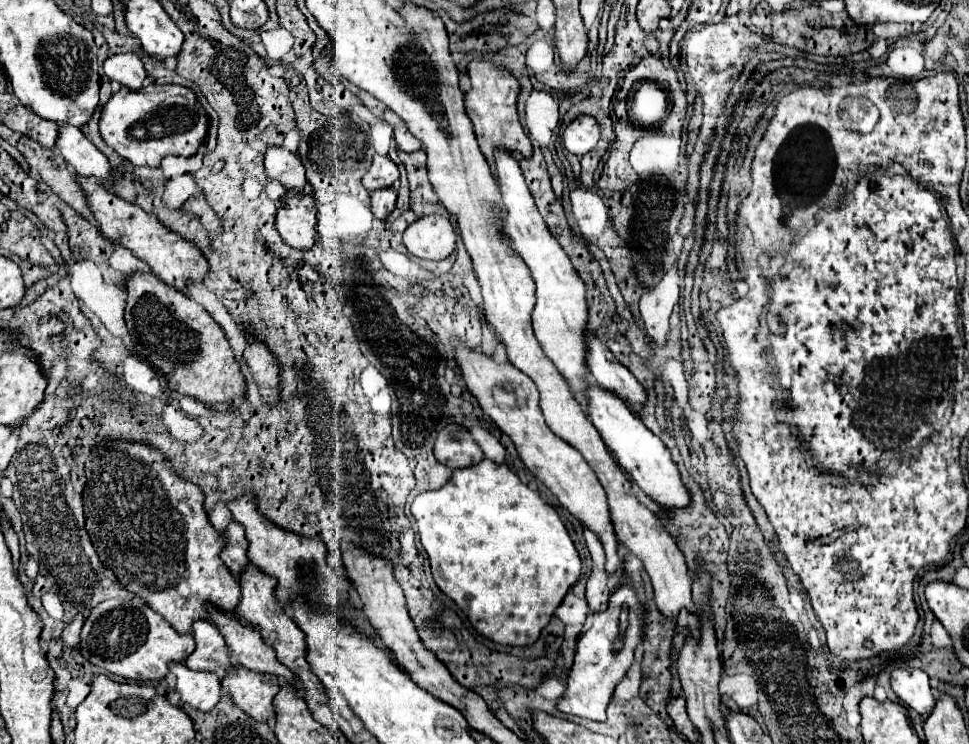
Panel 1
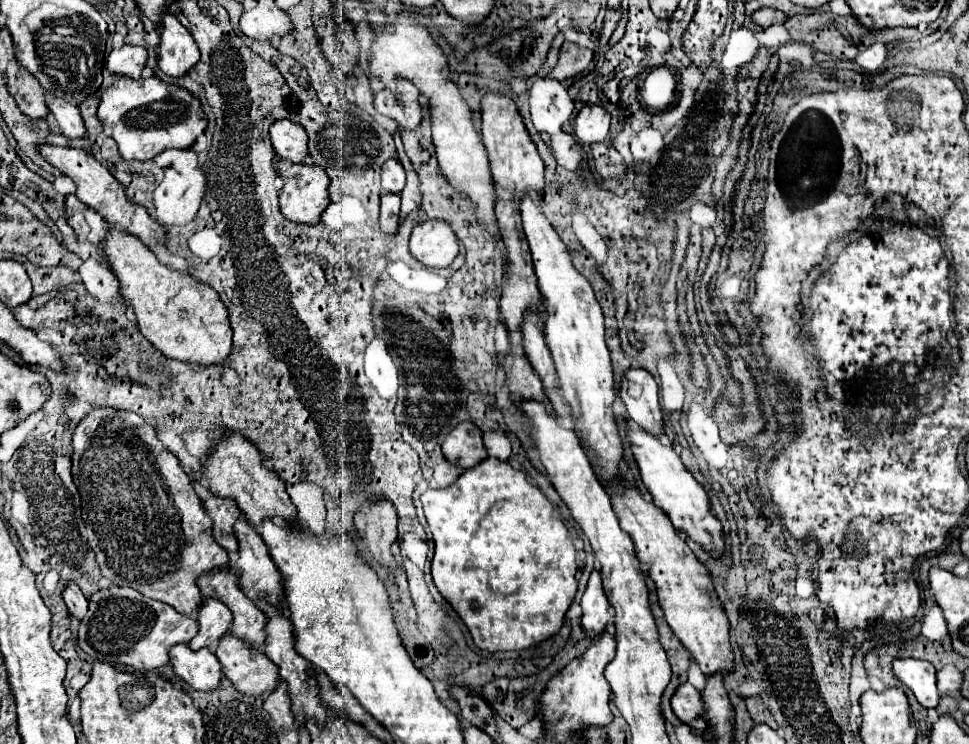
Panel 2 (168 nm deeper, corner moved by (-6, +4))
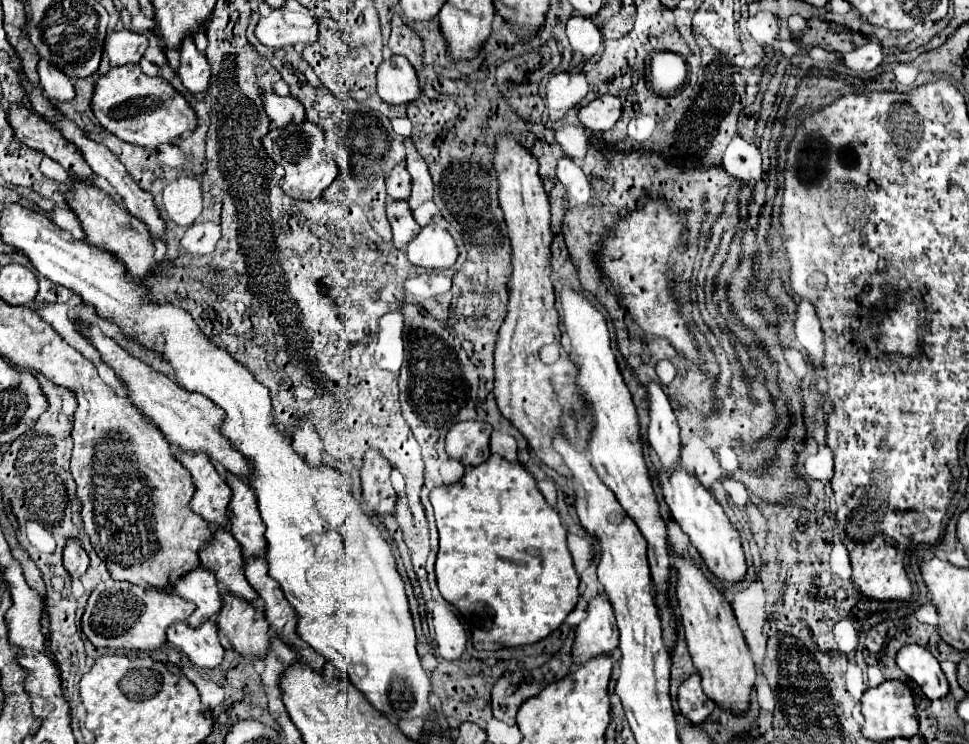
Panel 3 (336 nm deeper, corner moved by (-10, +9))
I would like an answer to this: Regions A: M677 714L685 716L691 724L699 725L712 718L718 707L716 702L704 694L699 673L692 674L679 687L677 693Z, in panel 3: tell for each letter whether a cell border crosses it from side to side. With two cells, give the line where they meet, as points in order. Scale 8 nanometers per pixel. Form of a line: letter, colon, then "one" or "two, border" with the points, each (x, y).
A: one

